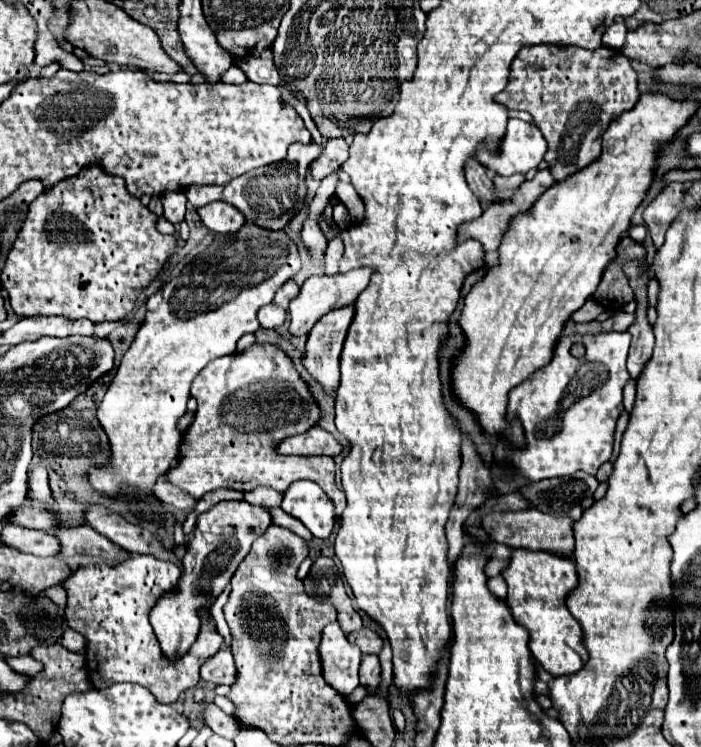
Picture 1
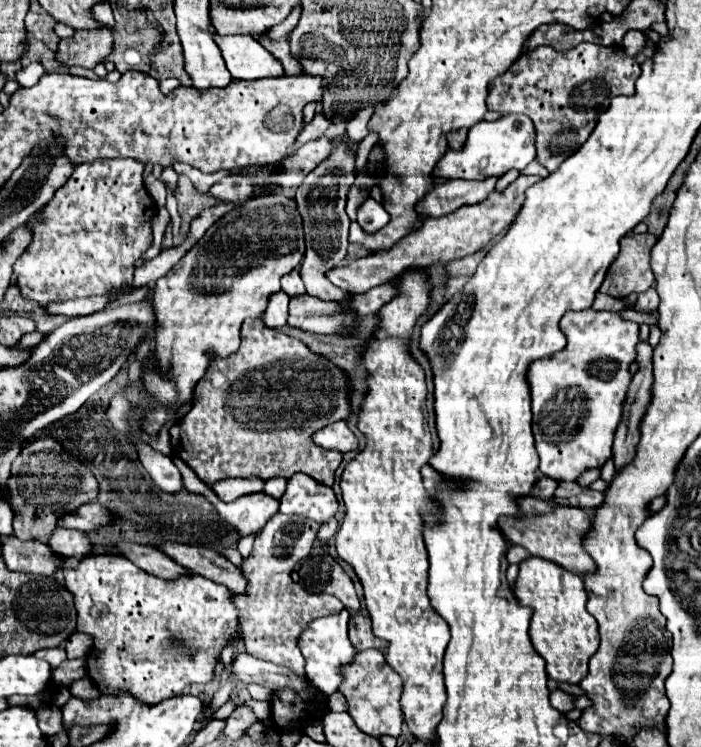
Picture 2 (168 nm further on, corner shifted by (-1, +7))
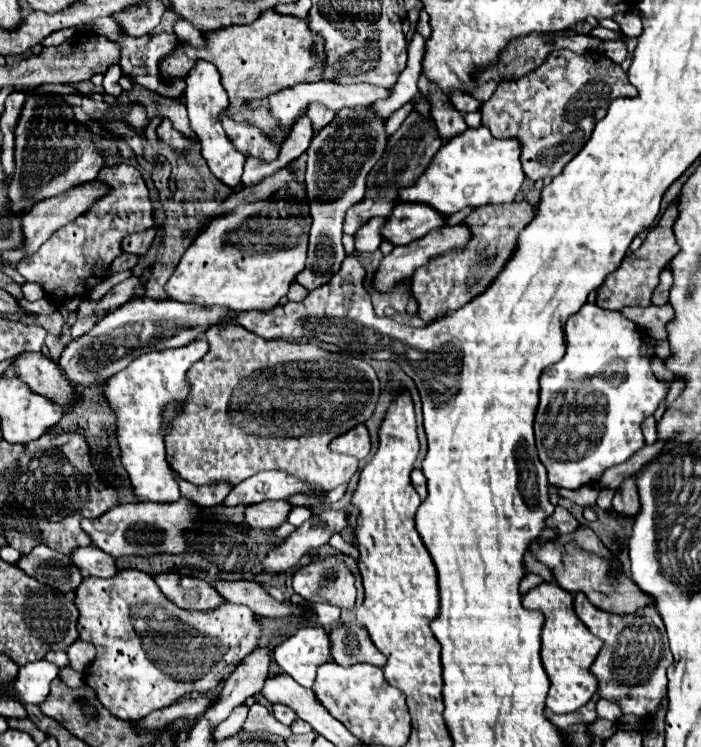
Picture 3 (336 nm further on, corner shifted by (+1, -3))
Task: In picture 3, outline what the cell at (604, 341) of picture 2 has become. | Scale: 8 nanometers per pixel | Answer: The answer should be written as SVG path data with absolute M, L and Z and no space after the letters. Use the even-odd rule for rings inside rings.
M585 304L567 320L565 340L565 356L555 366L547 368L541 376L541 402L535 414L535 436L539 458L549 474L549 484L557 488L577 490L587 484L595 484L607 468L625 462L639 448L643 448L645 440L641 422L659 408L661 400L667 394L667 384L655 378L651 360L641 356L639 348L643 344L643 332L621 312Z

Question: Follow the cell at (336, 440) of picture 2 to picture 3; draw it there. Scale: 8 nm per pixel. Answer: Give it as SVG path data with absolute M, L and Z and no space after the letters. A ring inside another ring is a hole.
M359 424L359 426L351 428L347 434L335 438L331 442L331 450L341 452L341 454L351 454L359 460L367 458L369 450L371 450L371 438L369 438L369 432L367 432L365 424Z

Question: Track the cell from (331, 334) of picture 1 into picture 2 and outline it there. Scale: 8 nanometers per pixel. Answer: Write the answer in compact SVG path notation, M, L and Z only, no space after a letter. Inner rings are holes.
M343 136L335 138L335 150L333 154L321 162L313 172L309 172L303 180L301 186L297 186L297 210L303 218L303 230L305 230L305 244L307 244L307 254L303 260L303 282L307 286L307 294L317 296L325 302L337 302L341 308L351 310L357 318L369 316L377 312L385 302L389 302L397 292L391 284L381 284L373 290L369 290L365 295L351 296L339 288L335 288L323 274L343 260L347 254L347 232L349 232L349 216L345 214L345 198L347 190L353 184L353 168L355 168L355 154L349 156L341 148Z

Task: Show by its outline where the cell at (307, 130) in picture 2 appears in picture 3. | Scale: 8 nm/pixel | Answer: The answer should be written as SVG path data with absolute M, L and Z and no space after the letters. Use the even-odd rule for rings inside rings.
M311 104L311 108L307 108L307 116L311 118L313 128L319 130L319 128L325 128L333 120L335 112L331 112L329 108L323 108L323 104Z

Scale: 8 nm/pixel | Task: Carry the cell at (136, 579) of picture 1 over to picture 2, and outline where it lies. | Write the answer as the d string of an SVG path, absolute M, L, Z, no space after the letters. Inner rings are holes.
M93 554L93 556L87 556L79 562L77 568L65 568L63 574L65 574L65 586L73 594L73 602L75 602L77 630L93 636L93 648L87 656L87 674L97 684L99 692L117 694L117 692L129 690L135 698L141 698L147 704L159 704L161 700L167 700L171 696L179 696L183 692L183 688L189 686L189 684L205 684L205 682L213 680L213 670L215 670L215 664L219 660L219 654L237 630L237 608L231 604L229 590L225 586L209 582L207 578L201 578L201 576L191 574L191 572L185 572L185 574L181 574L181 578L173 578L173 580L157 578L157 576L137 568L131 560L127 560L121 554Z

